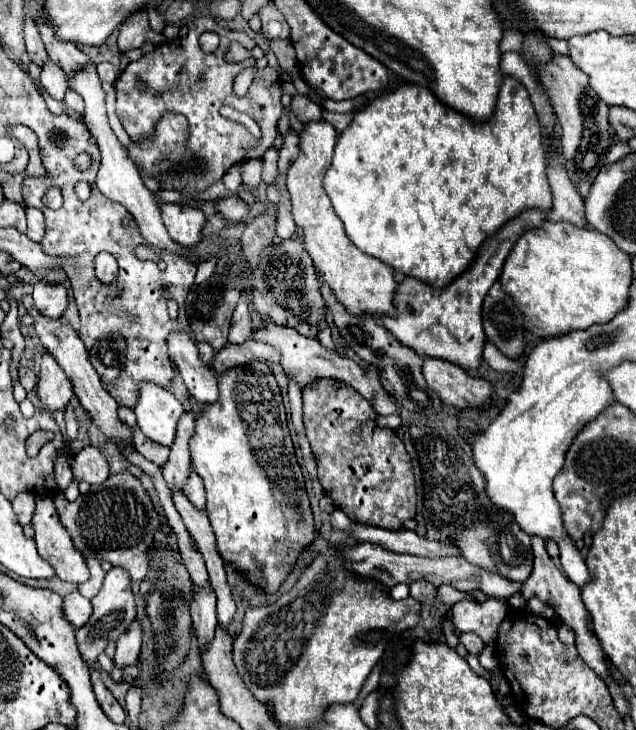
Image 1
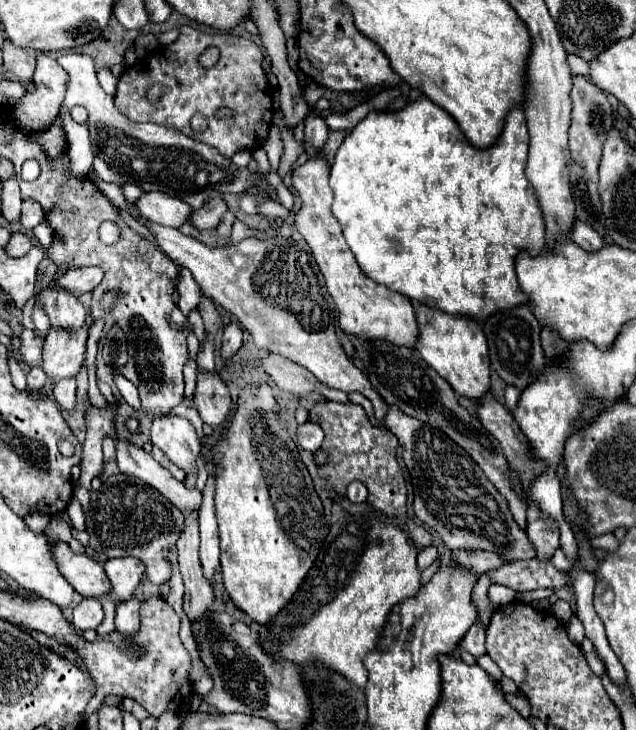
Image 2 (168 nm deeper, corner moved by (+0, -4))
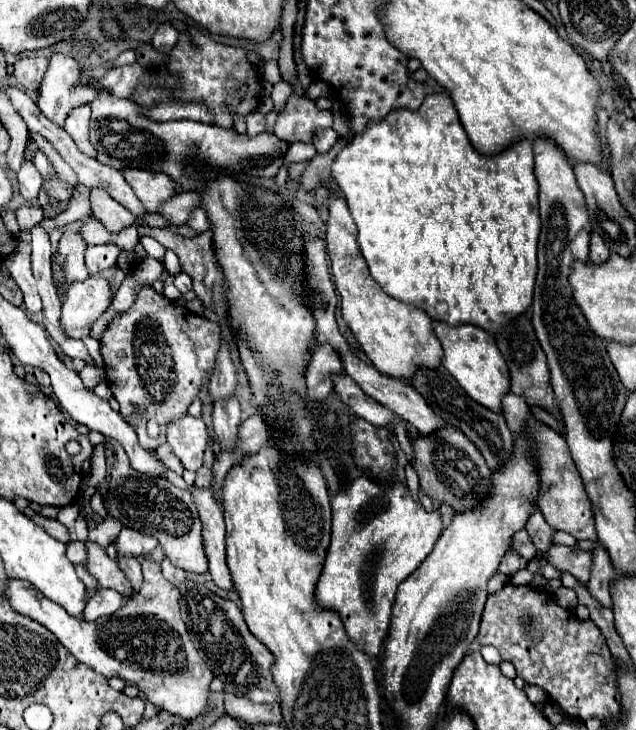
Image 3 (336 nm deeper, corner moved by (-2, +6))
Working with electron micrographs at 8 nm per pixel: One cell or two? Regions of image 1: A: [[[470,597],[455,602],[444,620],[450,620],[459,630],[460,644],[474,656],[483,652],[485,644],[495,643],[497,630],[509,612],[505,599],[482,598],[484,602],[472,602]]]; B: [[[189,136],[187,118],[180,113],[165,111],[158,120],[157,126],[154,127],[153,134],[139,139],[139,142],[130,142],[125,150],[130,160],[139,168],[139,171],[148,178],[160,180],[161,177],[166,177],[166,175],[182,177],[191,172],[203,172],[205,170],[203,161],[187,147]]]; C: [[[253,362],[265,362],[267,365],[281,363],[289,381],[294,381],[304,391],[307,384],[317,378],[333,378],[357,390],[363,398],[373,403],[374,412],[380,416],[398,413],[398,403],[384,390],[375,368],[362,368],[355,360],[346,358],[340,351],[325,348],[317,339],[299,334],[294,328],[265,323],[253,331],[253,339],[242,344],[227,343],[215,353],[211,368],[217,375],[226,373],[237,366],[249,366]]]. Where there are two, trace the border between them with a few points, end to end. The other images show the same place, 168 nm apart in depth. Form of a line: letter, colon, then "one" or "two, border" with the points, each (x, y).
A: two, border (460, 633), (462, 631), (473, 631), (485, 643)
B: one
C: two, border (253, 339), (264, 341), (271, 345), (280, 354), (281, 362)

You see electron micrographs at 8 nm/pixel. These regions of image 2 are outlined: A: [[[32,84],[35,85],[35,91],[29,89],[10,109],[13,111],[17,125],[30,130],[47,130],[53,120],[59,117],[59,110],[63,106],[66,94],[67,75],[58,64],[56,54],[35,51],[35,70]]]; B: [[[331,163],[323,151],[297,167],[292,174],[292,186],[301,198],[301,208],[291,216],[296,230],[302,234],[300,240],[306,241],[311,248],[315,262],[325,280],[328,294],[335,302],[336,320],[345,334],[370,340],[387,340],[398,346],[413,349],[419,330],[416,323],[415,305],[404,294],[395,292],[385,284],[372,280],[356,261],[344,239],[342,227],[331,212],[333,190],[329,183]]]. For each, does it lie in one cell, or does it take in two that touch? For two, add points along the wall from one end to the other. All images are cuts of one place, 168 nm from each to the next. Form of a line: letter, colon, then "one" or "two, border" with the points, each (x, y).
A: one
B: one

